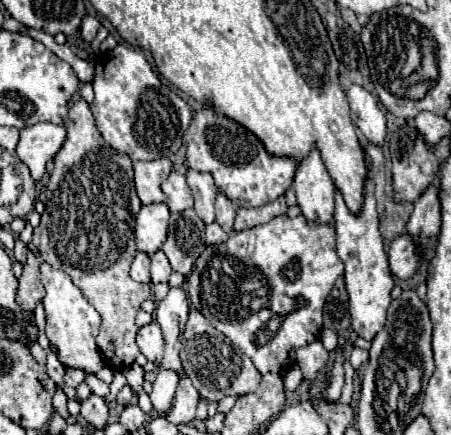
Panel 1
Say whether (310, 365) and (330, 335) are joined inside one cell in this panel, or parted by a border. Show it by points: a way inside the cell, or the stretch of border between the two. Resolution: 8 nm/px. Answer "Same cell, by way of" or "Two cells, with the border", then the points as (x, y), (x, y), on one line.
Two cells, with the border (320, 338), (323, 347), (331, 354)

